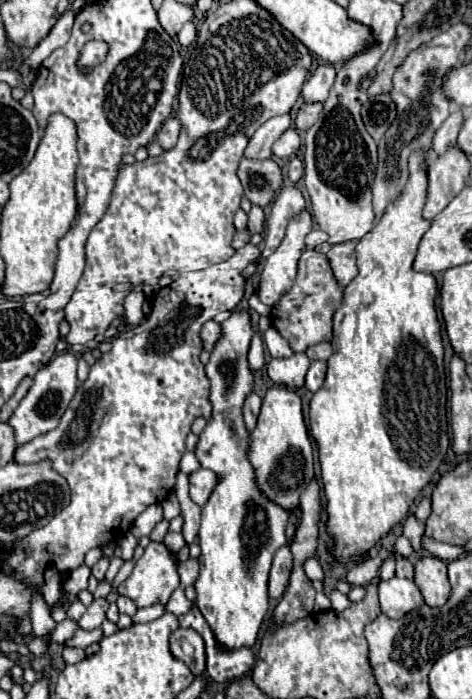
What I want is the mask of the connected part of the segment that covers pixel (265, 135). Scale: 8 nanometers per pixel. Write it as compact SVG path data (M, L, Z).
M275 116L267 120L263 126L257 128L257 132L251 136L249 146L245 148L245 158L249 160L267 160L273 156L271 146L273 142L287 130L291 128L291 116Z

